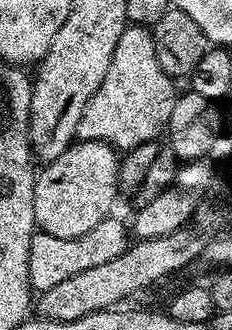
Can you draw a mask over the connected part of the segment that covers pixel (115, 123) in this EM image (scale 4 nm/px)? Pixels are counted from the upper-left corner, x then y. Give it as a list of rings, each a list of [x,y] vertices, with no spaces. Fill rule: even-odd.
[[[129,26],[121,34],[117,46],[113,50],[113,62],[109,62],[109,70],[101,86],[89,98],[85,106],[85,114],[81,114],[81,122],[75,131],[79,140],[103,140],[116,150],[123,148],[139,148],[147,144],[155,135],[162,133],[169,122],[169,114],[173,114],[176,81],[157,62],[157,50],[153,46],[151,28],[147,26]]]

